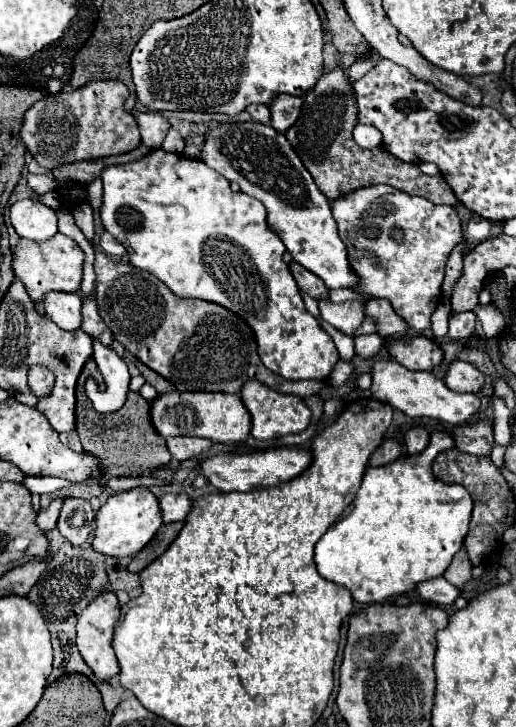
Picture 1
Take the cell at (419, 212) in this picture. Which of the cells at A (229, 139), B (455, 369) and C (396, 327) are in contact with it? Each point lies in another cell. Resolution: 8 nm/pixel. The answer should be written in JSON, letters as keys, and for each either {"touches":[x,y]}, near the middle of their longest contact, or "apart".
{"A":{"touches":[345,244]},"B":"apart","C":{"touches":[394,310]}}

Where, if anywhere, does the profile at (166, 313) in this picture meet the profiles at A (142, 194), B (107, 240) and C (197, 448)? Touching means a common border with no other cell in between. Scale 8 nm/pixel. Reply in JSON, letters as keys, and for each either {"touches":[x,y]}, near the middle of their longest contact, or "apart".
{"A":{"touches":[232,313]},"B":{"touches":[105,252]},"C":"apart"}

